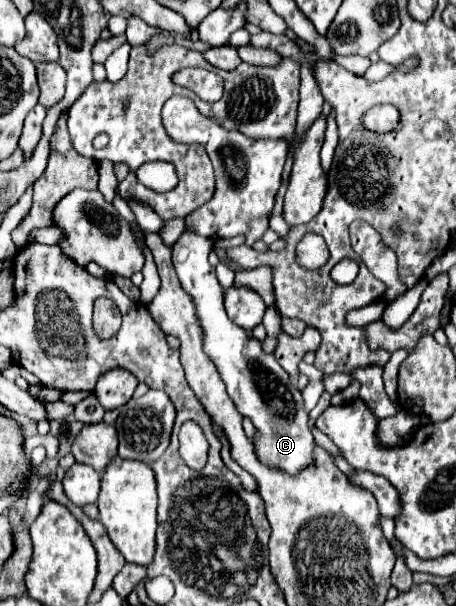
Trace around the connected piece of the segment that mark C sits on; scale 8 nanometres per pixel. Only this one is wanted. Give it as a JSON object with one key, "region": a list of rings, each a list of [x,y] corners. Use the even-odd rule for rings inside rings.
{"region":[[[184,232],[182,238],[172,246],[172,262],[174,262],[174,268],[176,268],[178,280],[184,288],[184,292],[192,296],[192,302],[194,302],[194,308],[196,308],[196,318],[200,322],[202,338],[204,338],[204,352],[216,364],[216,368],[222,376],[222,382],[226,384],[228,396],[234,400],[238,412],[242,416],[250,418],[252,424],[258,428],[258,436],[254,438],[254,444],[256,444],[256,452],[258,452],[260,460],[268,466],[276,466],[276,468],[282,468],[290,474],[296,474],[298,470],[306,468],[312,462],[312,446],[314,446],[314,438],[308,430],[308,414],[304,412],[304,402],[302,402],[300,390],[296,386],[292,386],[288,372],[278,364],[274,354],[264,354],[262,342],[252,338],[244,328],[236,326],[226,316],[224,302],[222,302],[224,288],[220,286],[220,282],[216,278],[214,266],[210,266],[210,262],[208,262],[210,248],[212,248],[210,238],[198,238],[196,234],[190,234],[190,232]]]}

